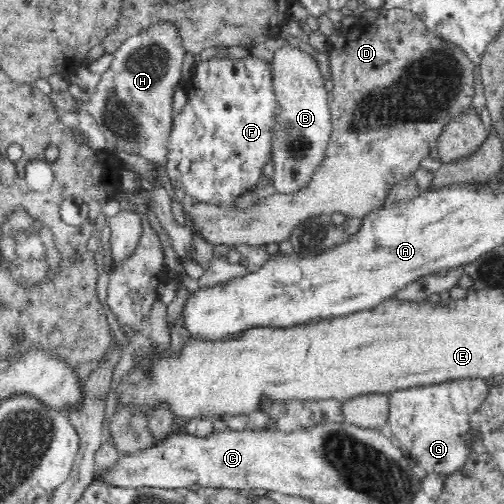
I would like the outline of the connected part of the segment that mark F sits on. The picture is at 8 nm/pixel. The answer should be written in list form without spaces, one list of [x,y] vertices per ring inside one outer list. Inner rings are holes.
[[[228,53],[224,57],[215,55],[210,60],[198,60],[195,62],[196,70],[194,70],[194,76],[192,76],[187,85],[185,85],[185,91],[187,94],[186,104],[180,112],[173,115],[172,126],[169,130],[169,137],[167,142],[167,153],[165,154],[165,161],[163,162],[163,172],[167,174],[174,187],[181,188],[185,191],[185,194],[196,199],[198,202],[206,203],[209,205],[224,205],[233,206],[236,202],[236,198],[240,194],[246,194],[246,192],[252,192],[256,190],[256,186],[260,186],[262,182],[262,176],[264,176],[264,166],[272,162],[272,138],[274,138],[274,124],[276,124],[276,118],[278,118],[278,112],[280,112],[280,105],[278,105],[278,97],[274,94],[274,75],[272,75],[272,62],[264,60],[262,56],[254,56],[249,53],[244,58],[236,58],[236,56],[230,56]]]

